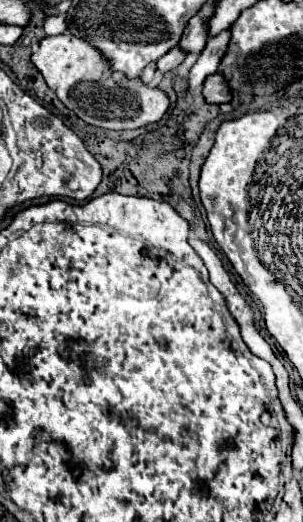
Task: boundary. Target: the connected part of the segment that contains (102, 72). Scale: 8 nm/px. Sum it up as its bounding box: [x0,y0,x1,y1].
[31,33,171,131]

